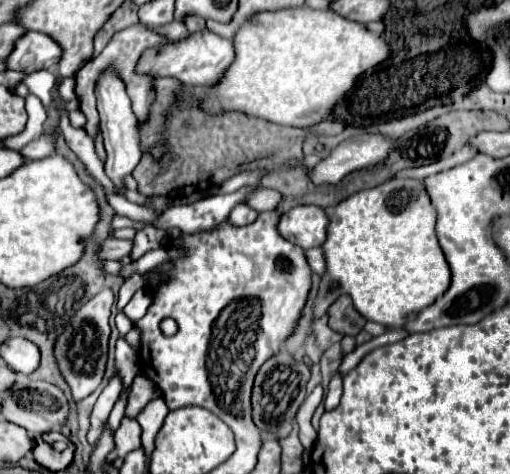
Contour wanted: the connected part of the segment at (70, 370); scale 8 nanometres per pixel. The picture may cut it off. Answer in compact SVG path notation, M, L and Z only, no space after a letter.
M103 289L97 297L87 301L65 325L65 333L59 337L59 345L55 345L55 355L59 357L59 367L65 381L71 387L73 399L79 401L91 395L101 383L105 363L107 363L107 341L109 341L109 315L113 305L111 289Z

